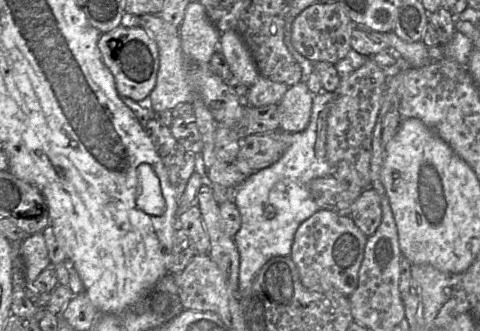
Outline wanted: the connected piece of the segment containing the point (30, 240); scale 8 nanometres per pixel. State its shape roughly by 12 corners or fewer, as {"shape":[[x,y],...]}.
{"shape":[[42,232],[19,243],[27,282],[51,265]]}

